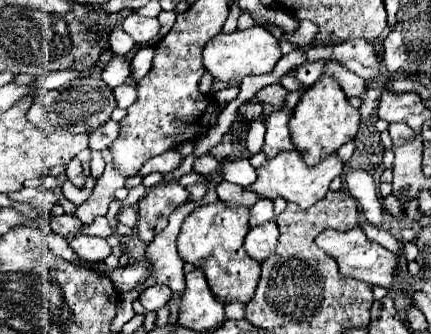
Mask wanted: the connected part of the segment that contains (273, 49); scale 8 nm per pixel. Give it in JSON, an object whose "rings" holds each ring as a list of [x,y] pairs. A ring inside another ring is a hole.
{"rings":[[[251,26],[247,30],[235,30],[233,34],[217,34],[203,48],[205,70],[213,74],[215,80],[229,82],[233,78],[243,78],[247,74],[267,74],[273,70],[281,58],[279,40],[267,32],[263,26]]]}

